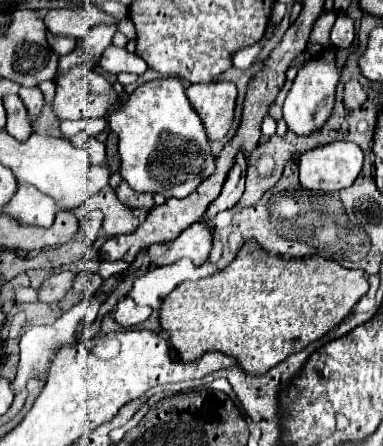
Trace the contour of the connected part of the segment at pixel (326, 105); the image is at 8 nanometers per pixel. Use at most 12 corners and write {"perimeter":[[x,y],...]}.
{"perimeter":[[335,49],[309,59],[283,103],[297,135],[331,115],[339,69]]}

